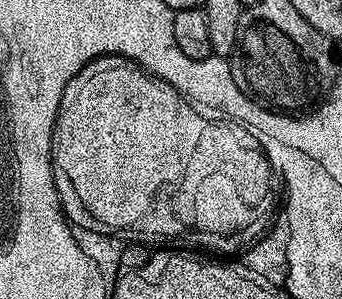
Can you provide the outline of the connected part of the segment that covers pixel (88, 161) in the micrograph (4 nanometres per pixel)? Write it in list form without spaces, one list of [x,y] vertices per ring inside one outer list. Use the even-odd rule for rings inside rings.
[[[105,55],[94,59],[65,89],[61,97],[61,105],[57,109],[55,118],[55,128],[53,129],[53,139],[55,141],[55,170],[56,178],[59,181],[59,190],[63,197],[59,203],[67,206],[67,211],[74,216],[79,223],[87,224],[93,228],[114,228],[114,227],[137,227],[145,229],[145,225],[151,223],[171,223],[171,225],[229,225],[237,227],[247,221],[248,217],[256,213],[257,208],[254,203],[262,198],[263,191],[266,190],[267,164],[263,163],[263,158],[259,151],[255,150],[255,143],[250,136],[244,135],[246,127],[234,121],[216,121],[214,118],[200,113],[192,104],[188,103],[183,96],[173,89],[165,81],[161,81],[157,75],[152,75],[150,71],[143,70],[139,64],[131,59],[126,59],[124,55]]]

